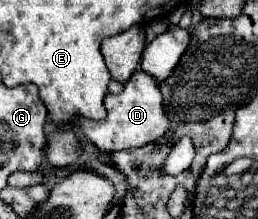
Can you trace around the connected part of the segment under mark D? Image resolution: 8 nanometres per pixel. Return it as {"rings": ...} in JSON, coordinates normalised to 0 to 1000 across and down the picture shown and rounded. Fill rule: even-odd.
{"rings":[[[558,324],[512,333],[512,352],[488,370],[481,406],[457,434],[419,434],[403,452],[403,489],[419,507],[419,534],[403,553],[310,543],[318,598],[403,699],[550,671],[566,653],[628,635],[659,589],[659,543],[636,516],[636,452],[612,406],[612,370]]]}

